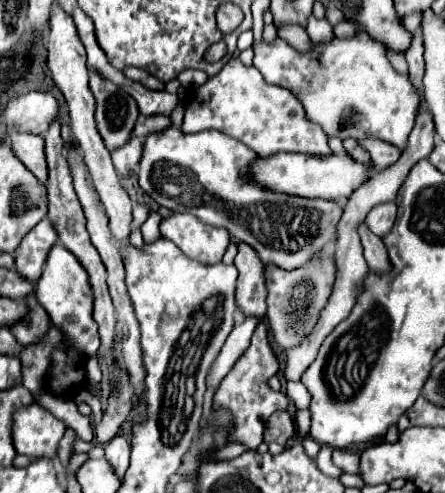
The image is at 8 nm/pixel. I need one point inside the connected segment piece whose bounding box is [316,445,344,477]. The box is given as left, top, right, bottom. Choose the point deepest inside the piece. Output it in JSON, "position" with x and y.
{"position":[324,459]}

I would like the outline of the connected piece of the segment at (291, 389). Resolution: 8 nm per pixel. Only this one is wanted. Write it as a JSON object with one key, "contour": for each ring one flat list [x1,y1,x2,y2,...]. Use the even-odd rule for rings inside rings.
{"contour":[[288,381,288,385,286,385,286,395,288,395,288,399,294,401,294,405,296,405,298,409,308,409,308,403,310,403,310,399,312,399,312,395,308,395,308,389,306,389,300,381,296,381,296,383]]}

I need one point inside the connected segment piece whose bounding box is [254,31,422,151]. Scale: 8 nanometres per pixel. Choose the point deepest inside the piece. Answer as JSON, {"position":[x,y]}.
{"position":[348,87]}

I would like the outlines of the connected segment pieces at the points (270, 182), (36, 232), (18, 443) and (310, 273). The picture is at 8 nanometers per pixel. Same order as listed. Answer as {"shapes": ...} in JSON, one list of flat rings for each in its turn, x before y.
{"shapes":[[[276,153,270,157,258,157,256,163,252,163,250,173,252,173,252,181,260,183,268,191,296,195,304,199,350,197,352,191,358,189,368,179,368,167,352,161,348,153,326,155,326,157,312,157,300,153]],[[48,219,40,221,20,243,20,247,14,251,16,271,24,275,24,279,32,279,36,283,42,275,42,267,46,261,46,255,50,247,56,243,56,231]],[[32,403,28,409,22,409,14,415,12,437,16,453,30,459,56,459,56,449,64,437,64,431,66,425,60,419,38,403]],[[326,253,322,261,312,261,312,265,290,271,290,273,274,265,266,265,266,287,268,287,266,317,270,321,270,331,282,349,302,343,304,337,312,331,320,309,326,305,328,295,332,293,334,271,336,267,330,253]]]}

